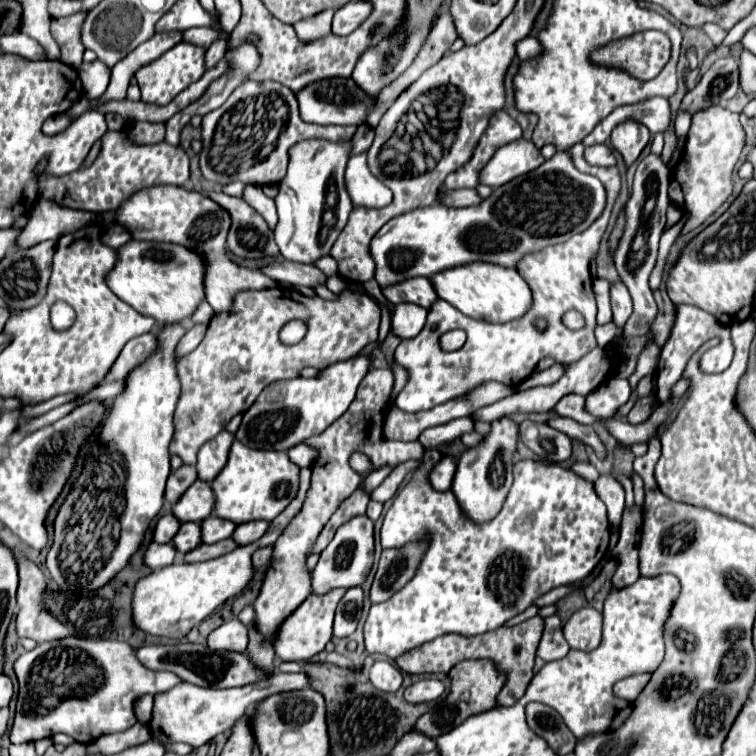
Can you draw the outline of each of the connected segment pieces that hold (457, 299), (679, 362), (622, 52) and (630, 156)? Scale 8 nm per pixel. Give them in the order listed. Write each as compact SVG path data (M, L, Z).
M470 262L464 266L448 268L432 276L432 286L438 298L446 300L462 314L484 322L508 322L524 316L532 304L532 290L514 268L504 268L492 262Z
M676 304L674 326L672 326L670 338L666 340L666 344L664 344L662 352L660 352L660 362L658 362L658 370L656 370L656 376L658 376L658 392L656 392L656 398L660 402L670 400L670 388L680 380L680 376L684 372L684 366L690 360L690 356L706 340L710 340L710 338L714 338L718 334L720 334L720 322L714 320L706 310L702 310L698 306L692 306L692 304Z
M646 30L646 32L638 32L632 36L626 36L622 40L614 40L608 42L604 48L598 48L592 52L592 64L604 66L604 68L616 68L622 72L628 72L630 76L638 78L638 80L652 80L656 78L656 74L666 66L666 62L670 60L670 38L664 32L658 30Z
M624 120L612 130L612 136L610 136L612 146L622 154L626 166L630 166L640 156L648 140L650 140L648 128L636 120Z

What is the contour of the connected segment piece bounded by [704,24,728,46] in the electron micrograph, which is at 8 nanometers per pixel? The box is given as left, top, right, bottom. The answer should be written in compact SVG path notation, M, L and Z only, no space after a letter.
M706 24L706 28L704 28L704 32L712 38L712 42L718 46L718 44L722 44L724 42L724 38L726 38L726 34L728 34L728 30L722 30L720 26L716 26L716 24Z

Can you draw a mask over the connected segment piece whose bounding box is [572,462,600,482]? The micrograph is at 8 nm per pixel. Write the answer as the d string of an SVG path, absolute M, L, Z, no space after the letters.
M576 462L576 464L572 466L572 470L574 470L576 474L586 476L586 480L588 480L588 482L594 482L594 480L596 480L596 476L600 476L600 474L598 474L598 470L596 470L592 464L588 464L588 462Z

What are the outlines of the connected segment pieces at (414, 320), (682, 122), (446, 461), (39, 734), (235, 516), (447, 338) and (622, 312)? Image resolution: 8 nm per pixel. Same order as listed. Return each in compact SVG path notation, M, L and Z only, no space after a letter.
M398 304L392 314L392 332L398 338L414 338L426 322L426 310L416 304Z
M676 114L676 136L686 136L688 128L690 128L690 120L692 120L692 114Z
M444 456L436 464L436 468L434 468L432 476L430 476L432 486L436 490L450 490L452 480L454 480L454 472L456 472L456 458L454 456Z
M78 636L44 642L24 652L14 662L14 672L18 678L18 700L10 730L12 744L36 742L52 738L54 734L54 742L64 746L74 740L90 744L100 736L124 732L138 722L134 714L134 702L138 698L144 694L156 696L168 692L180 682L172 672L156 672L140 664L136 650L128 642L88 640Z
M234 440L226 466L210 482L214 496L216 496L214 514L218 518L230 520L234 524L244 524L244 522L252 522L252 520L270 522L296 496L298 472L300 472L300 468L288 460L286 452L252 450L252 448L244 446L242 442Z
M451 330L440 337L440 345L446 351L454 351L460 349L466 341L466 333L463 330Z
M620 280L618 284L614 284L610 296L612 296L614 322L616 322L618 326L624 326L626 320L630 318L630 314L632 314L632 296L630 296L626 284L624 284L622 280Z

